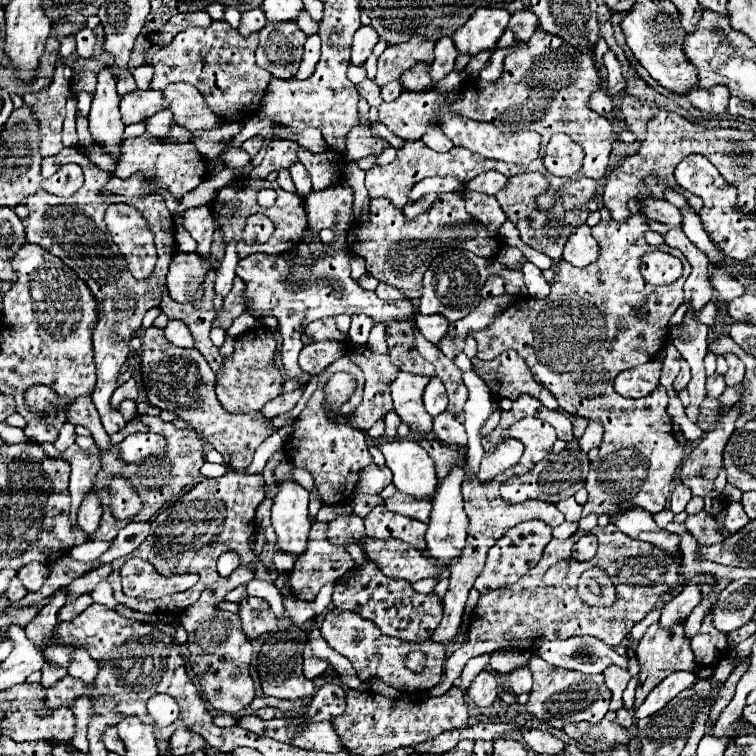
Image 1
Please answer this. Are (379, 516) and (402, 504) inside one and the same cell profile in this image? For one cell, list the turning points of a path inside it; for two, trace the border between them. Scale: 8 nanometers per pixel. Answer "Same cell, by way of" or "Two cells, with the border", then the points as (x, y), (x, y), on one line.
Two cells, with the border (384, 504), (386, 509), (392, 513), (413, 517), (427, 524)

